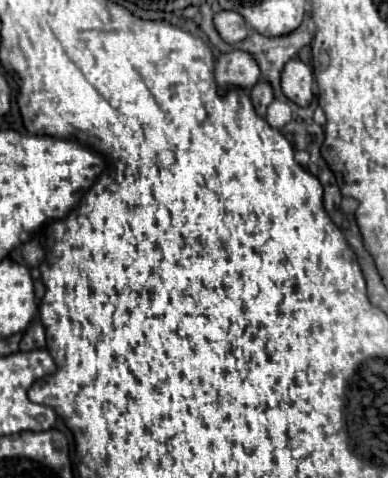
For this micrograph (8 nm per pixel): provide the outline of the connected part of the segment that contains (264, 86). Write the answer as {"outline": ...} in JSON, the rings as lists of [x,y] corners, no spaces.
{"outline":[[[265,80],[257,82],[257,84],[249,90],[249,96],[251,96],[251,100],[253,100],[255,112],[257,112],[259,116],[265,116],[267,106],[273,102],[273,88],[269,86],[269,82],[265,82]]]}

